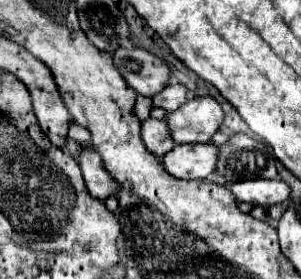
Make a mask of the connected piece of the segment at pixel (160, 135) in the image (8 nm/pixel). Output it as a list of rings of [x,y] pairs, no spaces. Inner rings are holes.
[[[147,119],[141,125],[141,141],[155,157],[163,157],[175,145],[167,135],[167,127],[163,127],[163,121],[159,119]]]

